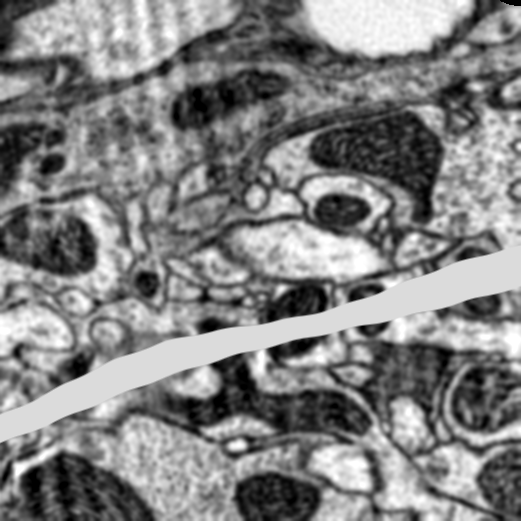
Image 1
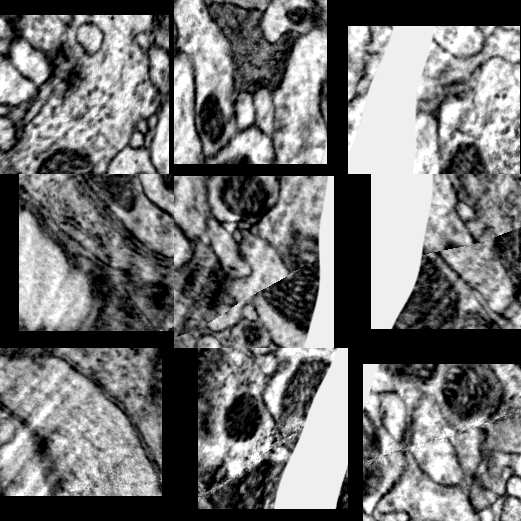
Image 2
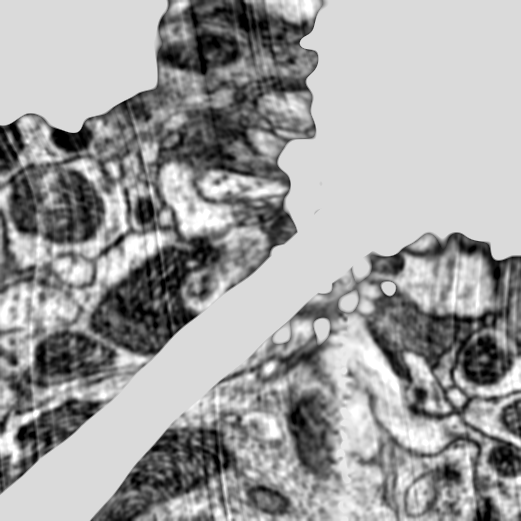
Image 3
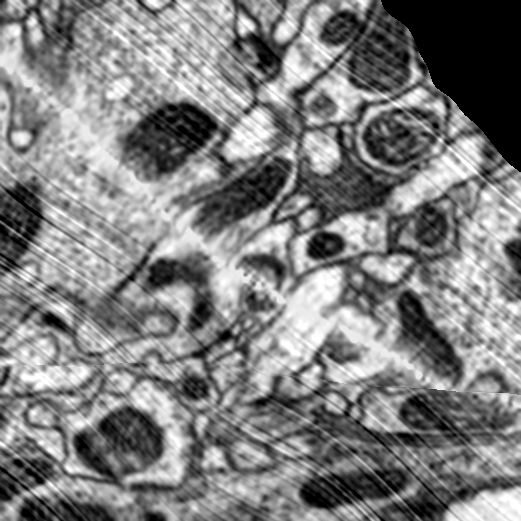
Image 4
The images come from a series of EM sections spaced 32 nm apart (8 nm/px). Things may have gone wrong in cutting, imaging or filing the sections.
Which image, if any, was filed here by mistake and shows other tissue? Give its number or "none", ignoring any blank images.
none

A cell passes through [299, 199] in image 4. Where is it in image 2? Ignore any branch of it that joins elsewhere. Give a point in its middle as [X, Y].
[265, 112]

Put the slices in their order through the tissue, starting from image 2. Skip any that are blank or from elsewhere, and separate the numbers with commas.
2, 3, 1, 4

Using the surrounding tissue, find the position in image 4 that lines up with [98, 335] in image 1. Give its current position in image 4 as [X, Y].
[83, 341]

